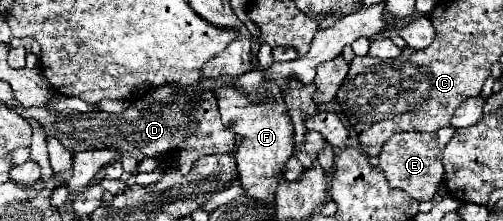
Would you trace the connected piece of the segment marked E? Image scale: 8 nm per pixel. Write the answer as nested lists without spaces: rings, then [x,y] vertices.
[[[442,127],[436,133],[420,133],[420,131],[402,131],[390,137],[382,145],[380,169],[384,171],[388,183],[396,189],[406,191],[416,201],[432,201],[432,197],[438,191],[438,185],[444,177],[444,165],[442,165],[442,151],[446,143],[454,135],[454,127]]]

